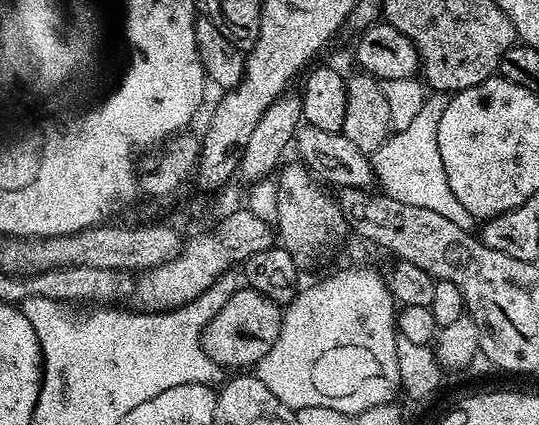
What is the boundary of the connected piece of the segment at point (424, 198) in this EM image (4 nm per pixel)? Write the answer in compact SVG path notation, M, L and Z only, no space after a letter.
M442 95L427 96L424 107L412 118L408 127L391 132L390 138L372 154L372 164L377 184L386 196L400 203L412 203L412 207L428 207L456 223L456 227L473 230L475 218L456 199L452 187L448 187L448 175L444 175L444 162L436 147L436 127L440 127L440 115L444 115L447 98Z

